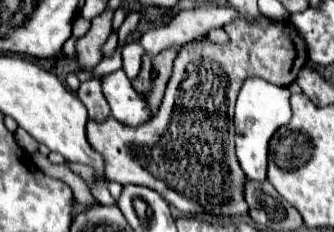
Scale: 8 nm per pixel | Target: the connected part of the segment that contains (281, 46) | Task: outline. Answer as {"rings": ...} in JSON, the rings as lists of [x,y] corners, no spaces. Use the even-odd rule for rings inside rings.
{"rings":[[[241,16],[225,24],[225,32],[231,38],[229,44],[215,44],[201,40],[185,44],[179,50],[173,74],[165,88],[161,108],[147,124],[131,128],[115,118],[107,118],[105,122],[95,122],[95,120],[87,122],[87,140],[97,152],[103,154],[107,180],[153,188],[183,214],[215,214],[215,216],[249,214],[249,204],[245,204],[245,192],[243,192],[247,176],[237,162],[235,144],[233,144],[233,106],[237,92],[243,80],[249,76],[259,76],[277,86],[293,84],[299,68],[303,66],[303,62],[299,62],[297,58],[307,58],[307,50],[301,36],[289,22],[273,22],[261,18],[257,24],[251,24],[245,20],[245,16]],[[189,64],[191,64],[191,94],[189,88],[183,86],[183,82],[189,76],[187,74]]]}

